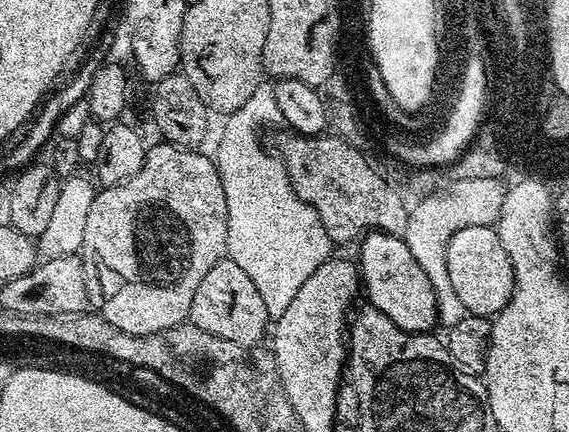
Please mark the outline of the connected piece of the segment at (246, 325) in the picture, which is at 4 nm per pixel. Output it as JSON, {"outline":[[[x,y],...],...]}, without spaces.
{"outline":[[[222,259],[215,263],[215,267],[211,267],[211,271],[207,271],[207,275],[203,275],[203,279],[199,279],[187,321],[211,335],[222,337],[224,341],[250,347],[259,344],[264,337],[266,340],[271,318],[265,310],[265,304],[259,299],[259,293],[255,291],[255,285],[244,274],[239,263]]]}

